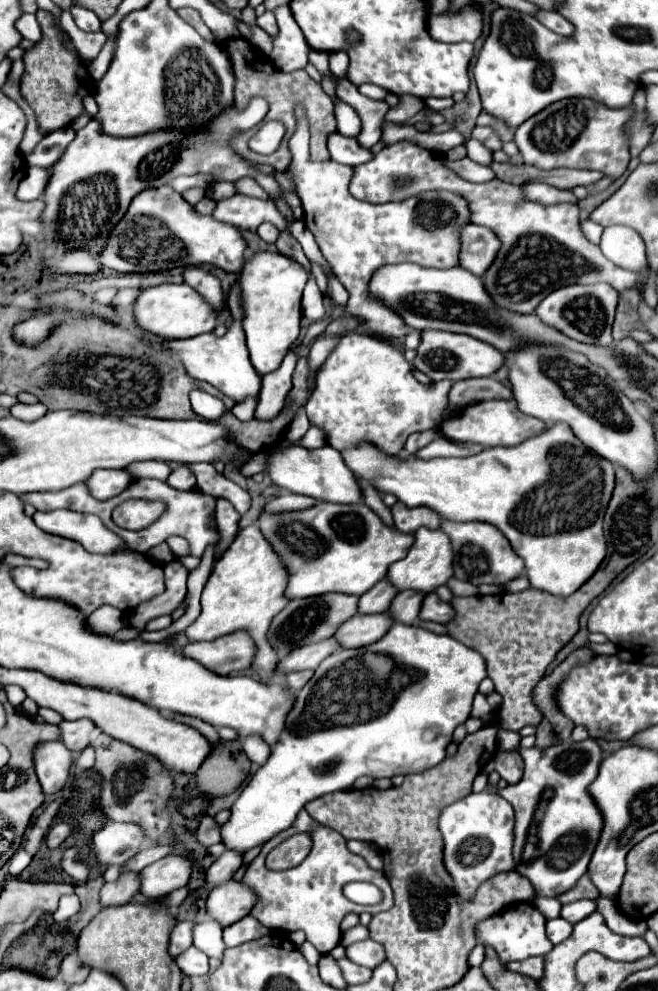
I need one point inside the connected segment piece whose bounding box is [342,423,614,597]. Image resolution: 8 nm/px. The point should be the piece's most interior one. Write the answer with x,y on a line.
562,547

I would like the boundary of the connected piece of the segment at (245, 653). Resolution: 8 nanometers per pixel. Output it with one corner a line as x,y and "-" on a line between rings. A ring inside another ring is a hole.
234,631
214,641
188,643
182,653
196,659
206,669
216,671
218,675
230,675
252,665
256,657
256,643
252,643
248,631

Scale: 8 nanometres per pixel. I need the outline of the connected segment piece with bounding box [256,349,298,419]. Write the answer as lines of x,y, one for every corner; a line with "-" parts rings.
290,349
290,353
284,357
282,365
262,377
262,389
260,389
260,403
256,407
256,419
272,419
280,413
280,407
284,407
286,393
292,389
292,373
298,361
298,353

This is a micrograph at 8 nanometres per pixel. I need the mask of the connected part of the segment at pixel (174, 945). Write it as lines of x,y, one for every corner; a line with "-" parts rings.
180,921
174,931
172,931
172,943
170,943
170,955
178,957
180,953
184,953
190,945
192,945
192,929
194,929
194,921

